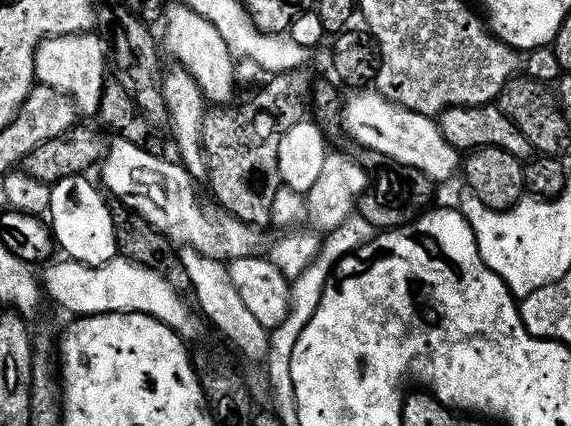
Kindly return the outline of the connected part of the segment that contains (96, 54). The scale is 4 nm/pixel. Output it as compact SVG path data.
M94 32L52 34L38 43L34 53L34 76L39 83L64 92L74 101L79 115L97 115L106 74L106 46Z

